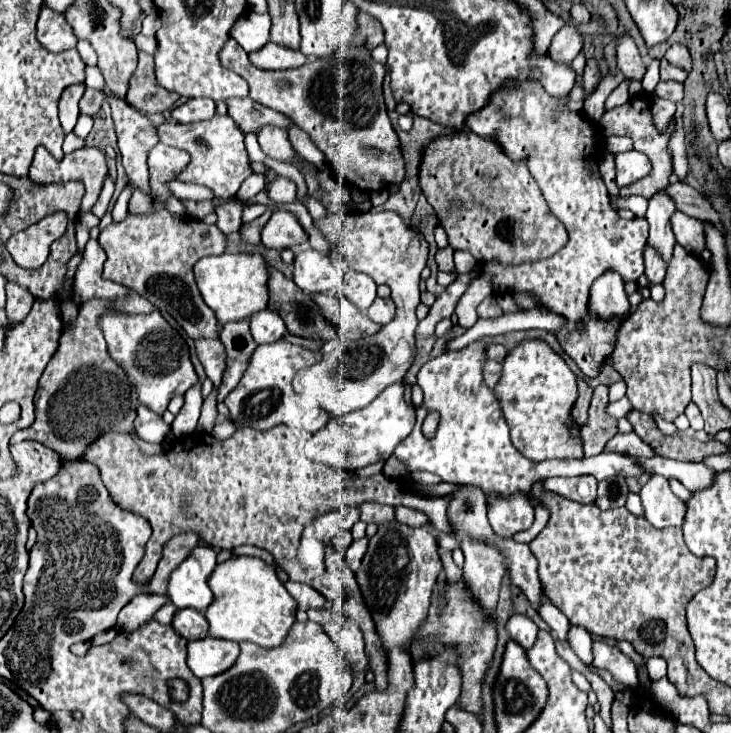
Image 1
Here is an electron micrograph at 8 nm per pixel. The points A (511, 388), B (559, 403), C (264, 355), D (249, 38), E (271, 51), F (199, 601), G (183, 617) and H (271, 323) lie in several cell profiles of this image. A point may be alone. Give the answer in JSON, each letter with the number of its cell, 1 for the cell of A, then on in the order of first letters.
{"A":1,"B":1,"C":2,"D":3,"E":4,"F":5,"G":6,"H":7}

